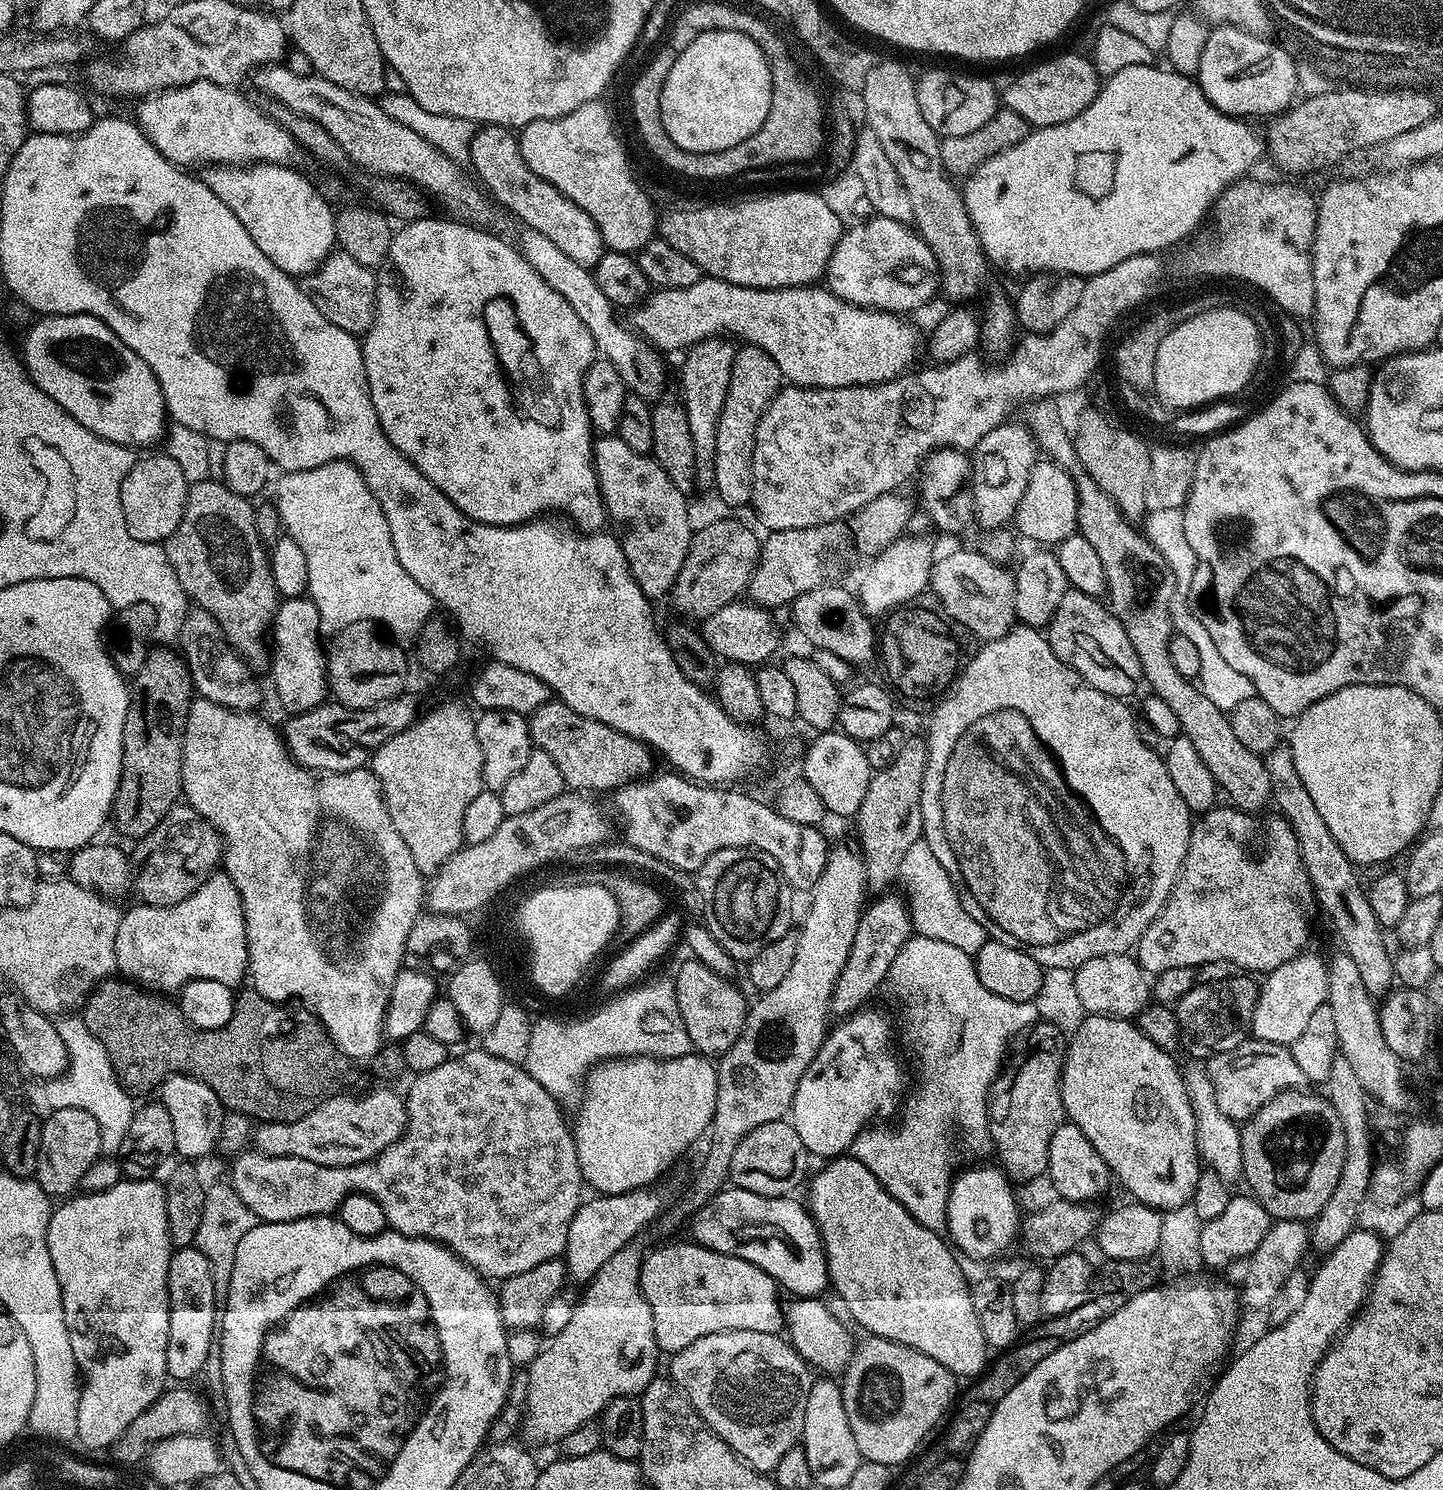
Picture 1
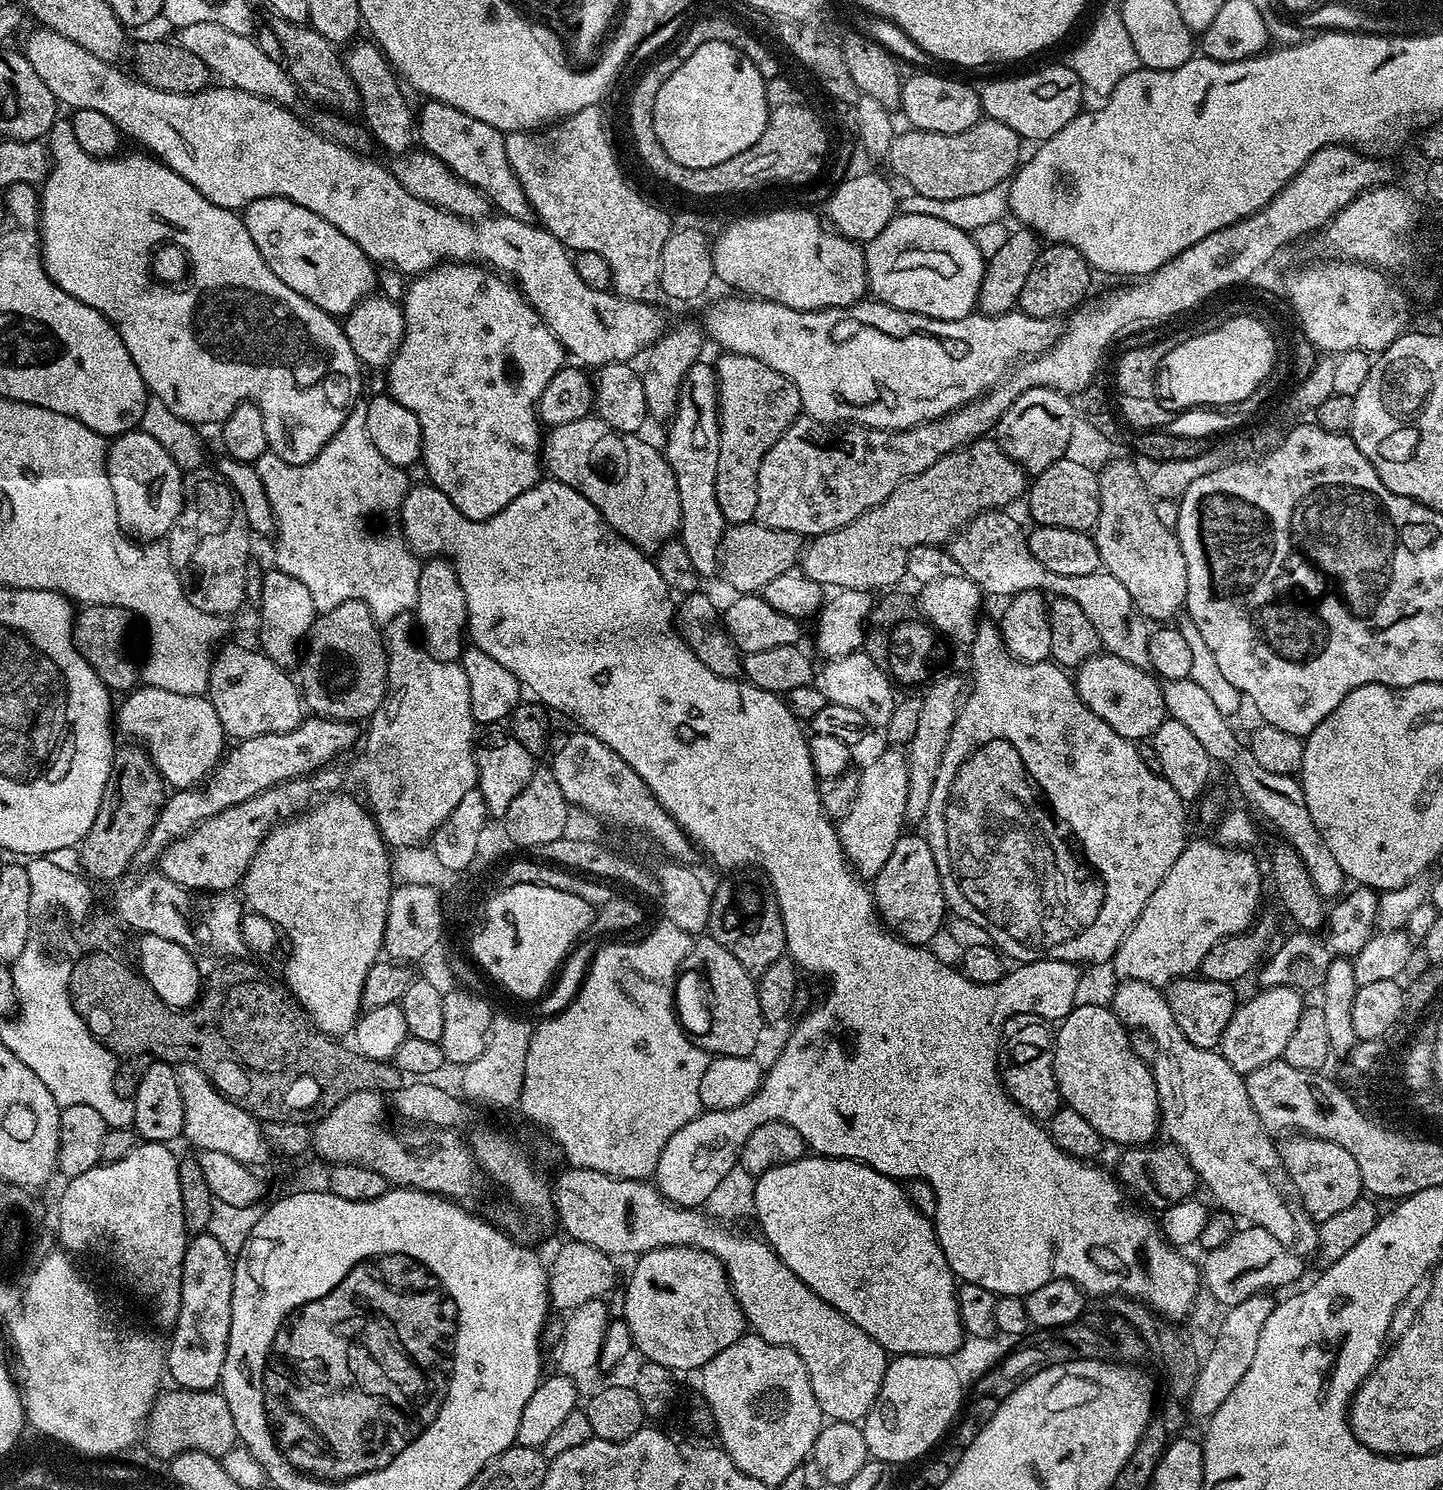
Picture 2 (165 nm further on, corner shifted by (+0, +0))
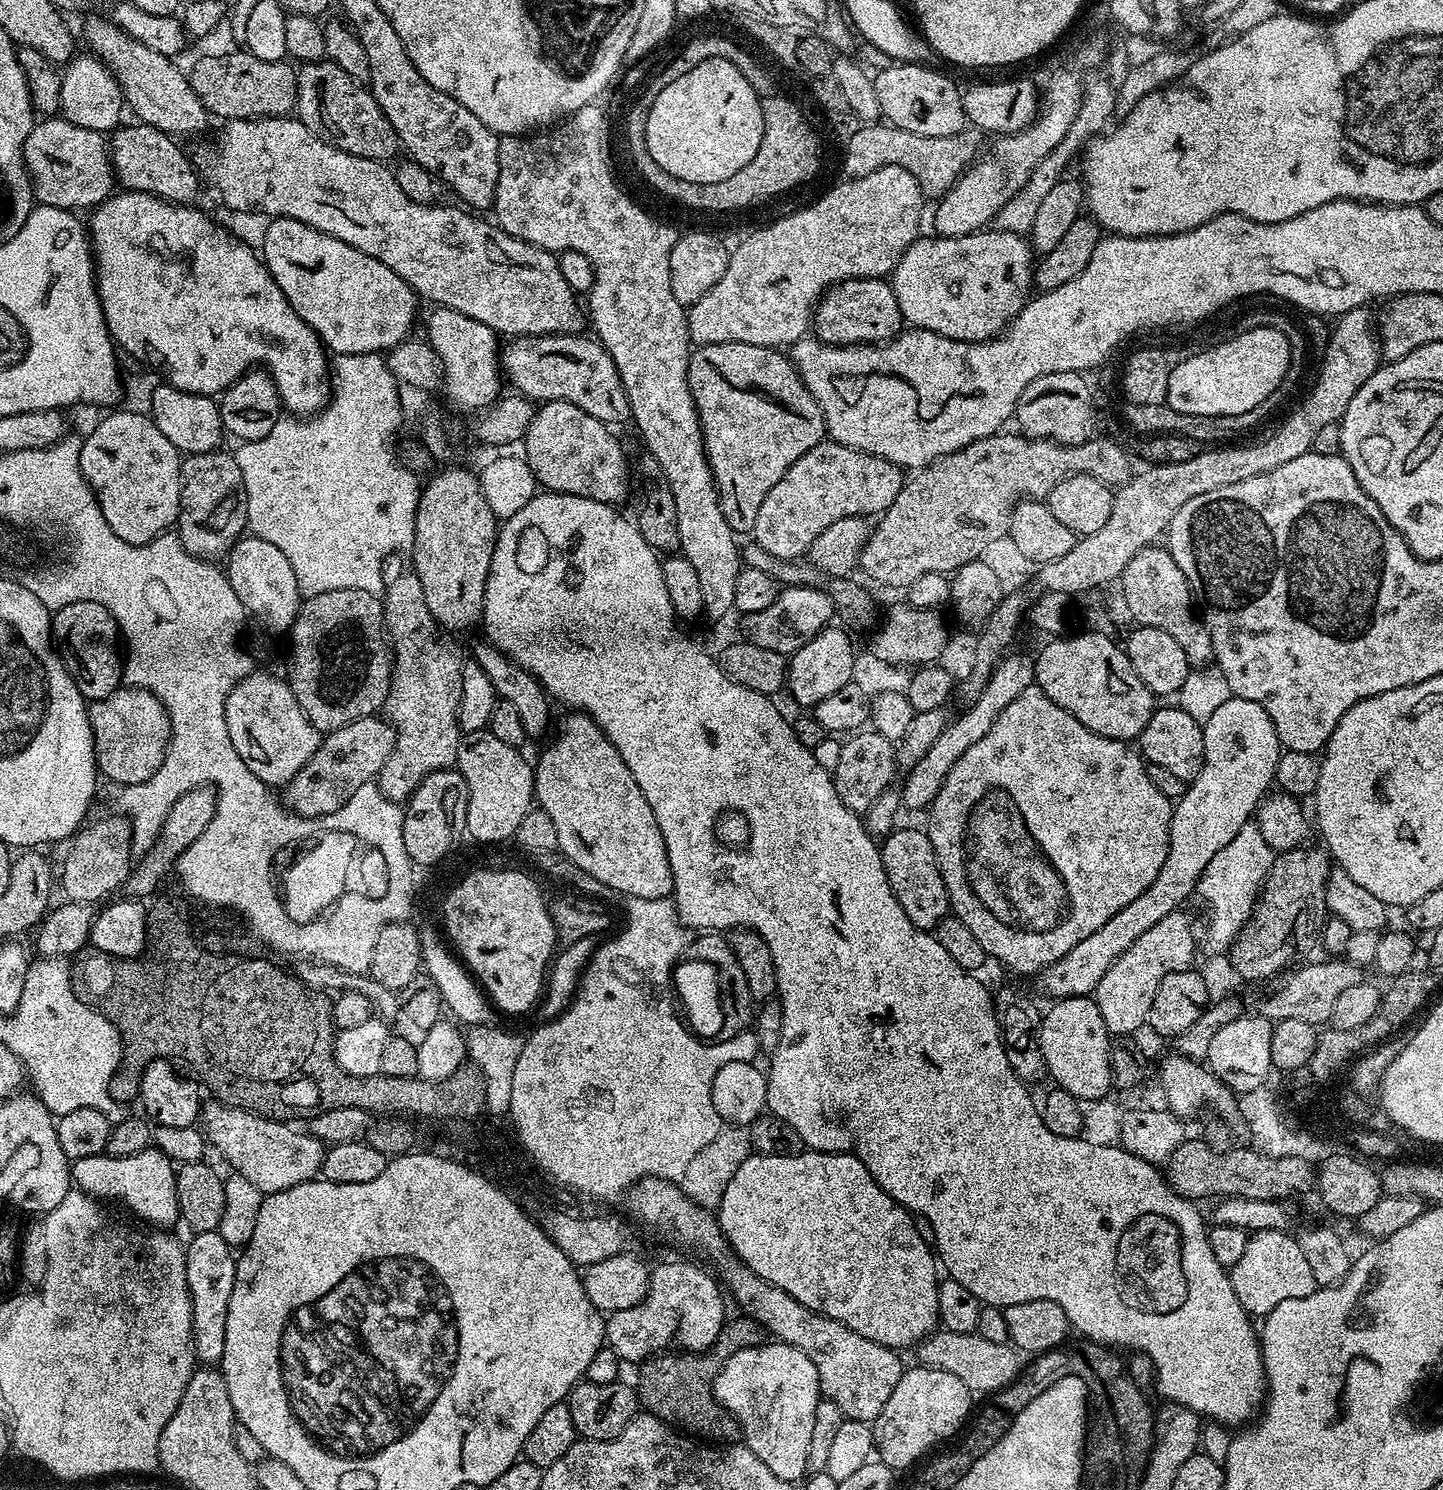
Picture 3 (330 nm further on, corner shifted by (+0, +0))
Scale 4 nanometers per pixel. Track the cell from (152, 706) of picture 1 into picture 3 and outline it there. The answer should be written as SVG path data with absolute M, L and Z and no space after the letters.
M115 815L102 818L92 825L89 823L71 837L64 869L61 872L59 869L58 872L58 884L64 887L64 892L68 895L65 897L69 901L96 904L100 899L107 899L106 896L123 883L127 883L132 869L130 858L134 833L130 820L123 815Z

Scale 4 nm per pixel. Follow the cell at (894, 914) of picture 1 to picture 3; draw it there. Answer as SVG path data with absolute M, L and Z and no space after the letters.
M897 827L883 837L879 850L892 893L894 898L898 898L902 910L906 910L906 918L910 918L910 922L914 922L914 926L919 928L935 929L936 925L949 915L950 905L946 882L940 873L934 846L927 831Z

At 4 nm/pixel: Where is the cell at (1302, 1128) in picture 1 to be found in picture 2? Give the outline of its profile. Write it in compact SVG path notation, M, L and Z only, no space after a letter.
M1292 1134L1281 1139L1278 1147L1280 1160L1290 1174L1294 1186L1298 1186L1304 1209L1311 1214L1313 1220L1319 1222L1331 1218L1346 1210L1346 1206L1354 1206L1354 1202L1361 1199L1364 1183L1360 1177L1358 1162L1354 1162L1354 1158L1347 1150L1342 1150L1342 1146L1326 1142L1317 1136Z

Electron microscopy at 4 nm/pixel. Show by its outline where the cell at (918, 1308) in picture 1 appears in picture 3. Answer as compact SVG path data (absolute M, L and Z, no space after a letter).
M805 1150L798 1156L762 1156L759 1154L751 1154L742 1164L738 1170L734 1173L734 1178L726 1186L725 1193L722 1194L722 1200L718 1207L718 1219L720 1221L720 1229L723 1230L725 1238L727 1238L729 1244L732 1246L732 1251L736 1253L736 1257L741 1260L746 1267L750 1270L754 1270L754 1274L758 1274L763 1280L767 1280L768 1283L773 1284L776 1288L786 1290L786 1294L790 1294L790 1298L794 1298L802 1306L806 1306L810 1310L814 1310L818 1314L823 1316L829 1316L832 1320L842 1322L846 1326L850 1326L850 1330L858 1330L858 1334L862 1334L862 1338L870 1338L874 1342L878 1342L882 1346L891 1348L893 1350L901 1350L900 1348L911 1349L913 1346L920 1343L921 1340L931 1336L933 1332L937 1331L940 1324L940 1315L938 1314L938 1290L940 1289L940 1280L938 1275L936 1276L936 1268L938 1272L938 1260L934 1255L933 1249L921 1239L914 1228L913 1213L904 1208L894 1198L890 1198L890 1194L886 1194L886 1190L882 1190L882 1186L878 1186L878 1182L874 1182L874 1178L870 1174L870 1170L866 1170L866 1166L862 1166L862 1162L856 1156L850 1156L846 1152L818 1152L815 1150Z

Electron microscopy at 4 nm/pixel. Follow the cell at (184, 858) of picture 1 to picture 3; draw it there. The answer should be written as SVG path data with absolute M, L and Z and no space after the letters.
M379 715L367 716L327 733L306 766L302 766L302 770L298 770L298 774L283 785L283 807L291 810L295 816L333 816L362 786L373 783L379 777L395 741L396 731L387 719Z

